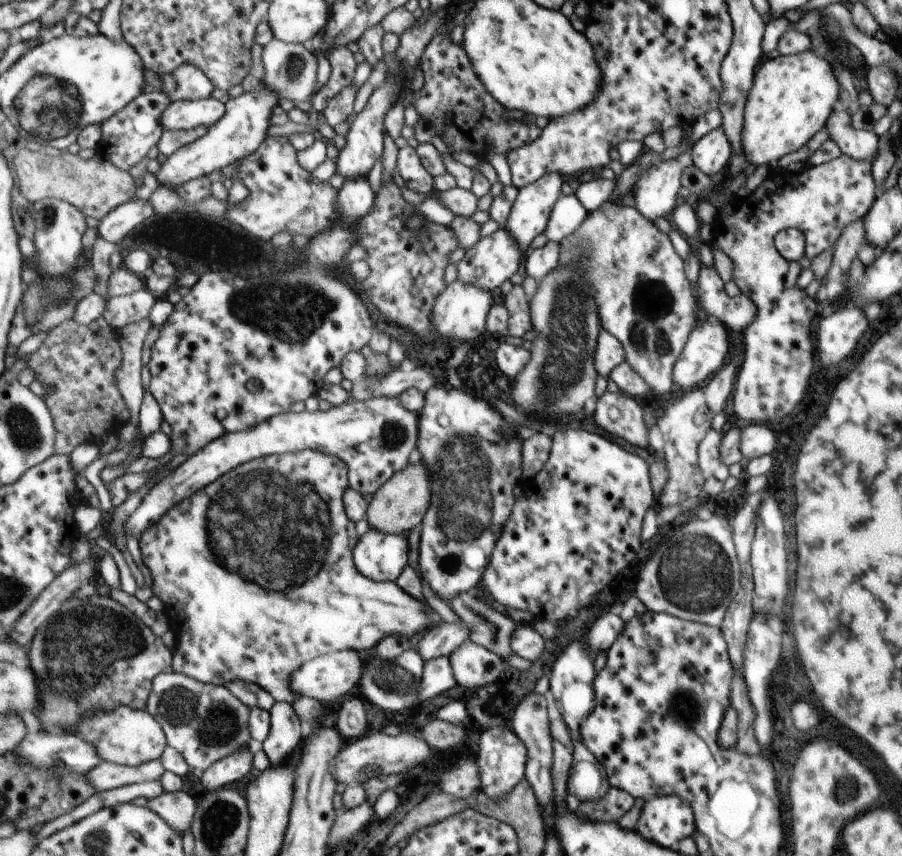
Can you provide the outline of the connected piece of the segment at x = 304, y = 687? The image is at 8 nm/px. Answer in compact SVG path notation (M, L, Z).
M352 649L322 655L316 660L307 662L294 673L293 688L300 696L309 696L320 702L335 703L342 696L348 696L354 686L359 686L359 680L362 679L363 674L363 662L363 654L360 654L360 658L358 658L358 651Z

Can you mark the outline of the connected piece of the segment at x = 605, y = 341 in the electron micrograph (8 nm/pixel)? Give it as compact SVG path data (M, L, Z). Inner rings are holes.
M603 328L598 335L598 346L594 353L596 372L604 378L609 378L610 372L625 360L625 350L622 343Z

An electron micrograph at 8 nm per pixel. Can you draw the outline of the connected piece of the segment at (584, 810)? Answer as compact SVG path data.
M610 786L602 798L590 802L582 801L575 812L580 812L584 820L616 822L632 808L634 802L636 799L631 794Z

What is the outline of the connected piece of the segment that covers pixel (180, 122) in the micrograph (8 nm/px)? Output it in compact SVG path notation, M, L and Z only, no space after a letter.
M210 97L207 99L176 101L170 105L170 108L164 113L162 122L166 130L194 130L201 126L207 126L209 129L217 125L227 113L227 104Z

